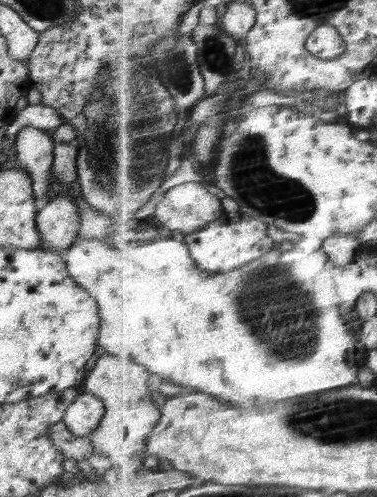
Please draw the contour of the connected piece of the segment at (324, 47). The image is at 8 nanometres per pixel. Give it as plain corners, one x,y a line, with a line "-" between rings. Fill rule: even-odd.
330,24
318,27
308,39
307,47
312,55
319,56
324,61
339,59
347,52
347,42
340,29

